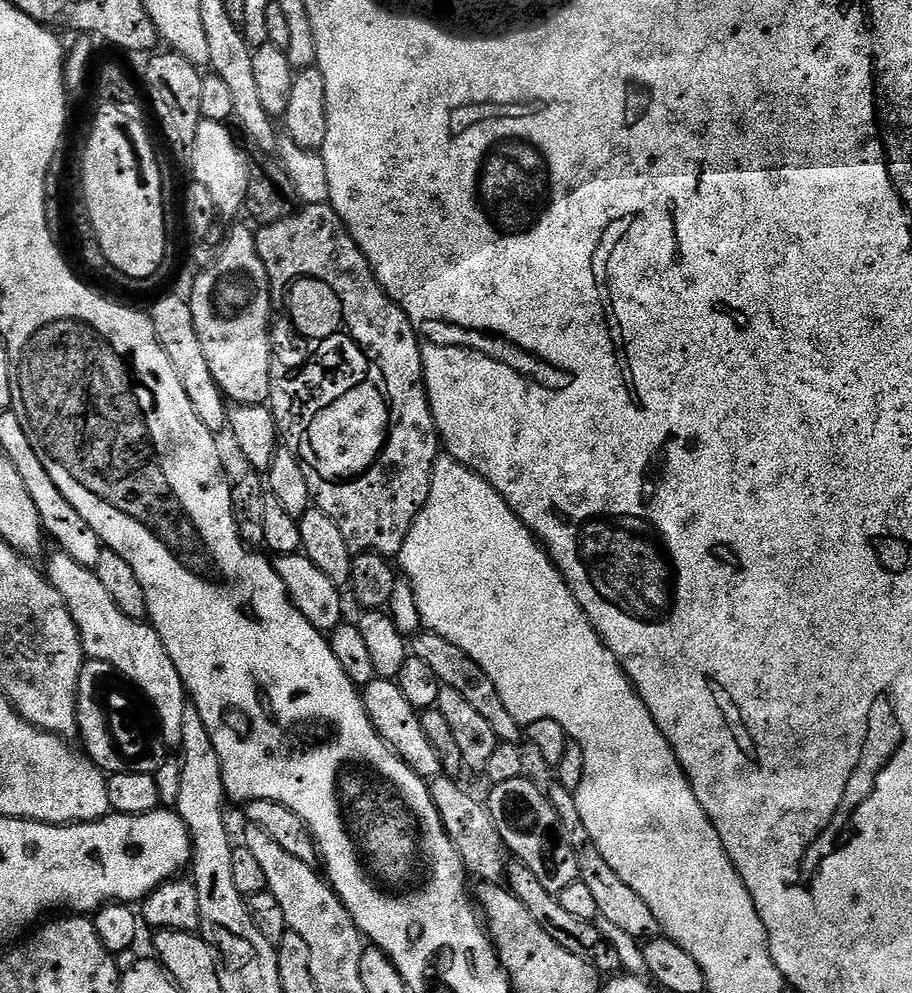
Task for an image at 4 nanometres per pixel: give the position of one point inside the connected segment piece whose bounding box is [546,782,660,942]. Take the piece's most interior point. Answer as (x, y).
(615, 902)

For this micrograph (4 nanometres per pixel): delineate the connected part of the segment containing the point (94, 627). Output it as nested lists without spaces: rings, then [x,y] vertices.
[[[59,550],[47,557],[48,581],[62,594],[74,622],[78,626],[80,641],[84,647],[84,655],[88,660],[105,660],[110,667],[119,672],[125,681],[137,684],[144,691],[144,696],[156,707],[160,715],[158,727],[164,731],[165,745],[183,745],[182,726],[184,725],[184,709],[189,707],[190,700],[184,691],[184,683],[162,642],[151,623],[135,620],[126,614],[110,598],[110,593],[102,582],[98,582],[98,574],[93,569],[74,562],[70,554]]]

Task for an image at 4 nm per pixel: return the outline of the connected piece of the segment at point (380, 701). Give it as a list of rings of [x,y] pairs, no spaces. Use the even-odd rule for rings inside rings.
[[[374,679],[363,685],[362,695],[366,714],[374,730],[402,757],[410,770],[414,770],[423,780],[429,782],[445,771],[444,764],[440,761],[442,752],[436,749],[427,737],[420,721],[421,713],[410,702],[406,702],[406,694],[402,694],[395,680]]]

